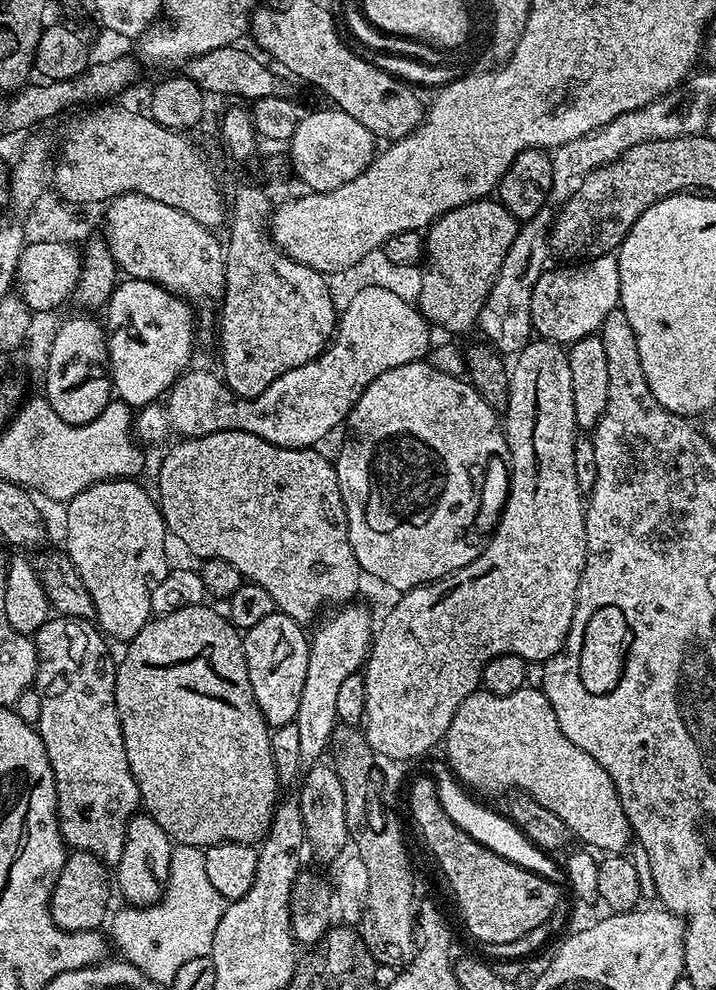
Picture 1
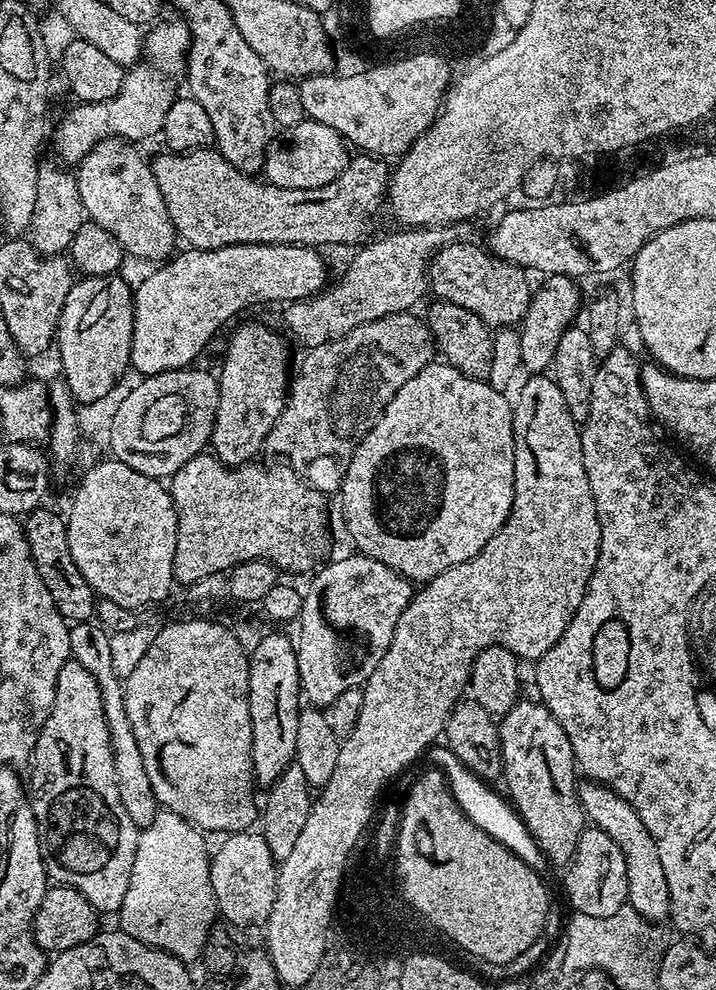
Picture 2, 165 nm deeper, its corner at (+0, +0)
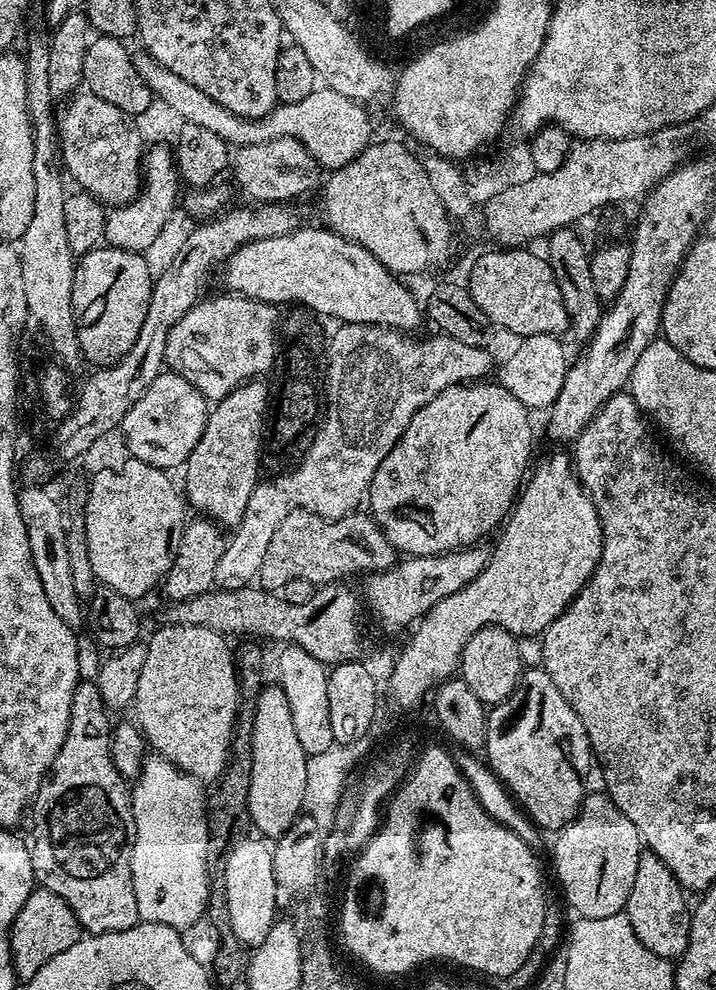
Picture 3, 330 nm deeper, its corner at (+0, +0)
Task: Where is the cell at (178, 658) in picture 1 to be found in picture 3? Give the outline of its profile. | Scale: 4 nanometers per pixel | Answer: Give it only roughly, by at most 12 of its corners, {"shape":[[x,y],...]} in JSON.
{"shape":[[206,626],[146,640],[134,720],[147,747],[216,782],[242,706]]}

